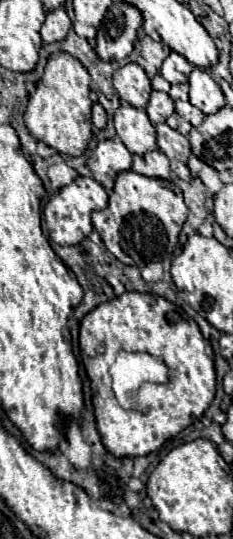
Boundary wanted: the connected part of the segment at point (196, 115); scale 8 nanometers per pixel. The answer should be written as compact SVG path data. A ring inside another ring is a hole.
M177 100L177 102L175 102L175 112L177 112L181 118L185 118L187 122L191 122L193 126L199 126L199 124L205 120L205 114L203 114L199 108L195 108L191 102L181 102L181 100Z

